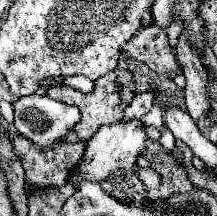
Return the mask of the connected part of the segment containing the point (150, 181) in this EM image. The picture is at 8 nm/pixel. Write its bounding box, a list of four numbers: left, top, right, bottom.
[136,168,160,190]

